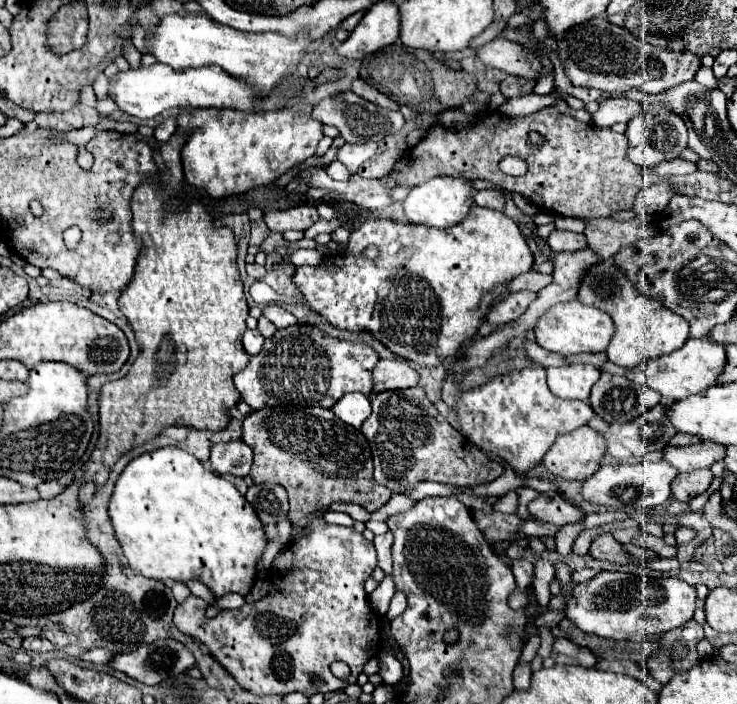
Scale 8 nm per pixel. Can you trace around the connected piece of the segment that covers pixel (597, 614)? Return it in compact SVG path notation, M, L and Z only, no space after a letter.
M601 571L593 579L579 583L567 603L567 617L589 635L627 641L635 635L663 635L693 619L697 607L695 589L677 577L629 575Z

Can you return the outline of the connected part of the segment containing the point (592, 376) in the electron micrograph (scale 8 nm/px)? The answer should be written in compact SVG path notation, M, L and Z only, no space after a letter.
M573 363L573 365L561 365L561 367L549 367L547 369L547 383L553 395L561 399L589 399L591 387L599 379L599 369L585 363Z

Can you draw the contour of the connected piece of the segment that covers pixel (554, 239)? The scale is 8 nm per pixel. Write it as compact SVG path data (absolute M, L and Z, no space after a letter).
M553 231L549 237L547 237L547 243L553 251L581 251L587 247L587 241L585 241L585 235L583 233L571 233L571 231Z

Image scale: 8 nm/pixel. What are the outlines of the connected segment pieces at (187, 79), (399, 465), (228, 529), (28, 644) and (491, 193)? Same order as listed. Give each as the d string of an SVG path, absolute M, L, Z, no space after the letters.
M153 63L149 67L117 71L117 75L109 79L109 97L119 105L121 111L137 119L151 119L171 107L189 107L189 105L253 111L253 103L259 99L245 81L233 79L221 67L211 65L211 67L175 71L165 63Z
M423 387L375 393L371 397L371 407L373 413L363 423L361 431L373 451L373 479L393 493L405 493L405 489L415 487L421 481L481 485L495 481L502 475L502 464L470 443L464 442L463 455L463 441L467 439L455 427L451 427L443 415L439 415L437 407L427 399Z
M171 445L143 453L123 469L109 501L109 517L133 571L157 581L197 579L205 583L215 597L227 593L247 595L253 587L255 565L267 545L263 523L255 517L253 507L237 487L221 475L207 471L193 455Z
M25 637L23 639L23 649L27 651L35 651L35 653L45 653L45 651L53 651L55 647L45 639L45 637Z
M483 189L483 191L477 191L475 197L473 197L475 205L479 207L491 207L491 209L497 209L497 211L503 211L505 207L505 197L501 191L495 191L495 189Z

